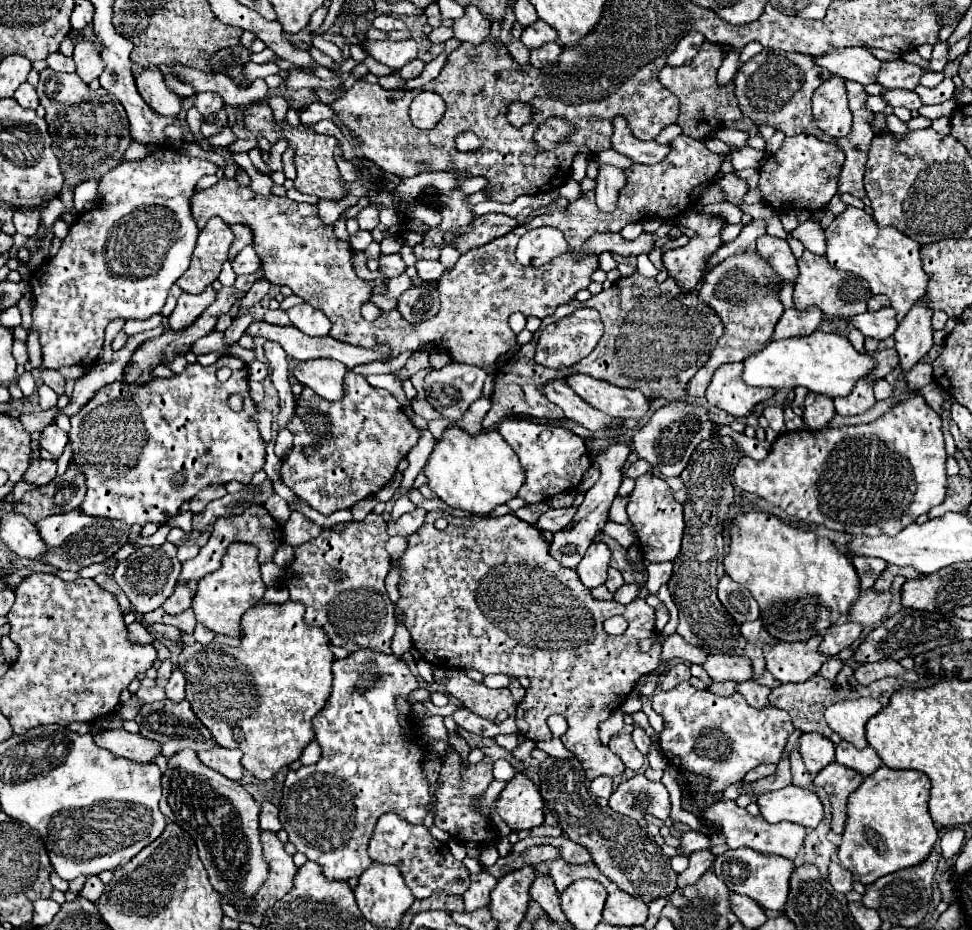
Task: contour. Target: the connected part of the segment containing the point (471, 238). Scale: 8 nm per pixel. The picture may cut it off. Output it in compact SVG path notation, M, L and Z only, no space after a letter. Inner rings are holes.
M484 214L474 218L472 224L468 224L462 230L454 230L454 232L446 232L442 228L432 228L426 232L424 236L424 246L430 248L444 248L444 246L452 246L456 248L460 254L484 246L504 234L508 234L510 230L516 228L516 220L504 214Z

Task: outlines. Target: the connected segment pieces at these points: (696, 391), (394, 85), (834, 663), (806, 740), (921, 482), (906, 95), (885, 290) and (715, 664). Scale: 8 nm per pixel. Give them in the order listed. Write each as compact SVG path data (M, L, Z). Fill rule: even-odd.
M758 252L734 254L718 264L714 272L714 290L698 290L698 300L710 306L720 316L724 324L724 334L718 338L718 344L710 352L708 362L686 384L688 396L704 396L712 374L720 364L742 362L746 360L746 356L752 356L764 348L764 344L772 338L774 326L784 312L784 306L778 298L778 284L778 274Z
M392 72L392 74L378 77L378 84L380 84L384 90L400 90L400 88L404 88L406 80L400 78L398 72Z
M832 656L832 658L828 658L826 664L822 664L822 668L820 668L818 674L820 674L822 678L826 678L826 680L832 680L832 678L842 670L842 666L844 666L844 662L838 660L836 656Z
M802 734L800 736L800 752L806 764L806 770L816 776L822 768L834 762L834 744L822 734Z
M904 376L898 378L894 394L910 392L910 398L896 404L888 414L870 424L842 426L836 430L796 430L784 432L776 438L770 454L756 462L748 456L740 458L734 468L734 482L740 490L752 492L774 506L782 508L788 516L804 522L822 524L830 530L848 532L854 536L896 536L908 524L916 522L920 514L938 506L946 498L946 448L942 436L942 418L922 400L920 394L908 390Z
M884 90L880 96L892 108L896 108L896 106L904 106L908 110L920 110L922 108L922 102L920 102L918 94L912 92L912 90Z
M848 206L834 222L826 228L826 258L838 270L848 270L856 276L862 276L870 282L872 294L884 294L890 300L890 306L898 312L898 322L908 314L912 304L926 294L928 274L922 268L920 244L906 238L896 228L880 228L874 224L874 218L864 210Z
M714 654L708 656L704 670L714 682L744 682L752 678L752 664L746 656L726 656L726 654Z

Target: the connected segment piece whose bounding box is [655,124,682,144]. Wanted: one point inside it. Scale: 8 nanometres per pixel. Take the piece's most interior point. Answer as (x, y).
(669, 133)

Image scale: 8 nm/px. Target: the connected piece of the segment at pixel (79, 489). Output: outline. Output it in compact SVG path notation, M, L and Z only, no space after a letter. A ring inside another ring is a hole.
M72 460L72 474L64 476L64 486L56 486L56 482L50 482L42 488L28 490L16 504L16 512L24 514L32 524L36 524L46 516L80 508L84 496L86 496L86 478L82 470L74 468Z

